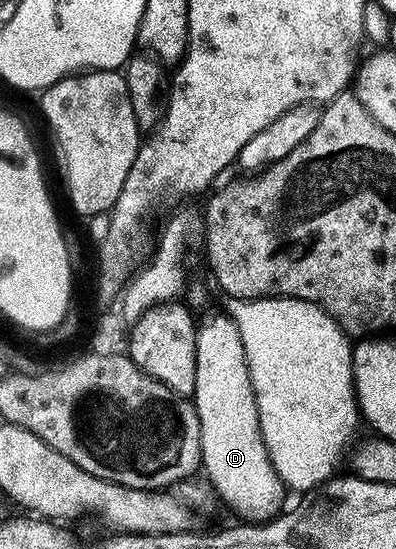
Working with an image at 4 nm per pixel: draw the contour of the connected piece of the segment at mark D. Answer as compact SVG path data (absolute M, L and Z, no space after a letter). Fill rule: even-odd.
M228 313L209 314L205 319L200 319L195 388L191 401L197 407L199 416L201 466L212 493L216 497L218 494L241 517L238 519L246 523L269 521L282 509L281 501L287 495L287 487L275 472L271 456L263 444L243 340Z

